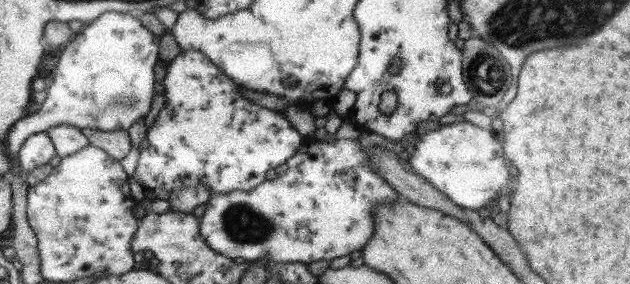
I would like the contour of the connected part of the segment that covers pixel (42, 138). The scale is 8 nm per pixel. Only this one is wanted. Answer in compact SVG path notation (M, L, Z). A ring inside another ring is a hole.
M48 133L31 134L18 151L18 162L23 174L32 172L35 168L48 164L56 155L56 148Z

